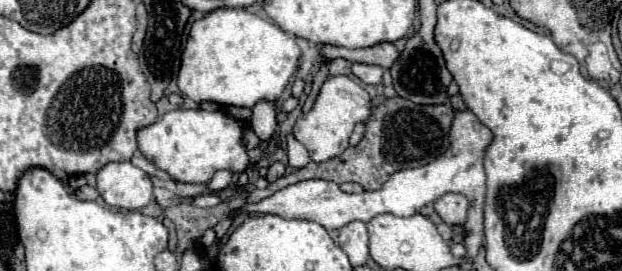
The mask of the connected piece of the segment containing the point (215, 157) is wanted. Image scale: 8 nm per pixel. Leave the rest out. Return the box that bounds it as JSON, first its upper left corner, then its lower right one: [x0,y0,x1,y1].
[138,108,250,184]

